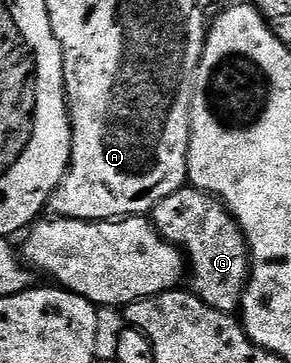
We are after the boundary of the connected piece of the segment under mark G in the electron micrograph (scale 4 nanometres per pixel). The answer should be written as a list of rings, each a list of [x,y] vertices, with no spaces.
[[[185,186],[174,190],[170,198],[162,198],[162,202],[153,206],[150,219],[158,235],[184,253],[190,280],[192,276],[190,290],[198,299],[206,302],[206,306],[214,306],[214,310],[235,313],[243,305],[248,277],[252,275],[252,255],[248,253],[244,231],[240,229],[228,207],[209,192],[203,192],[201,188]]]

